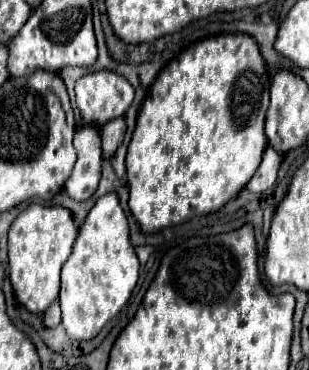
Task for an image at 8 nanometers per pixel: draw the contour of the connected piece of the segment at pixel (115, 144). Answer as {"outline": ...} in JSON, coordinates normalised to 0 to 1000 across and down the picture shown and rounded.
{"outline":[[[379,319],[372,330],[353,330],[327,346],[327,384],[333,384],[333,427],[359,427],[372,405],[392,395],[405,368],[405,324]]]}

